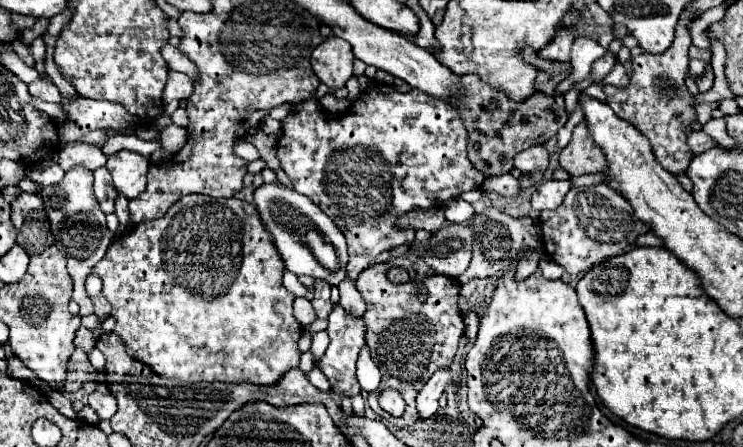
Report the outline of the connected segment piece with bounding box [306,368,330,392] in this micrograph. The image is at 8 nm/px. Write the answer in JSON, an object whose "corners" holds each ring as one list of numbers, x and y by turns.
{"corners":[[314,368,314,370,310,370,306,376,308,376,308,380,310,380,310,382,312,382,316,388,320,388,320,390,326,390,326,392,330,390,328,378,322,374,322,370,320,370,320,368]]}

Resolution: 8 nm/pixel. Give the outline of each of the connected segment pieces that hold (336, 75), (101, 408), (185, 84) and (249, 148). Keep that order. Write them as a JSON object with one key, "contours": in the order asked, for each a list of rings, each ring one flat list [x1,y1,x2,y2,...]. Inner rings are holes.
{"contours":[[[338,36,324,38,322,44,316,46,312,52,314,74,332,90,342,88,352,76,352,62,352,46]],[[98,384,98,388,86,396,86,402,96,410,96,414,100,418,112,418,114,412,116,412,116,400,114,396,110,394,108,386,106,384]],[[170,70,166,86,164,86,164,110,168,114,172,114,178,108,180,100,186,100,190,96,192,90,192,82,186,74]],[[240,139,234,144,233,153,246,160,246,162,252,162,252,160,258,160,258,158,260,158,256,146,250,144,250,142,245,139]]]}

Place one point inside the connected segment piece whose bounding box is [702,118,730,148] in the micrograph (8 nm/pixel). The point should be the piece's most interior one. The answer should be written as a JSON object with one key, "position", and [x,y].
{"position":[715,126]}

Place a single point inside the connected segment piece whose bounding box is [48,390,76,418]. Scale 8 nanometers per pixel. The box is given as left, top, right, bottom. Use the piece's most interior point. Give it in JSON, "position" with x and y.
{"position":[57,399]}

